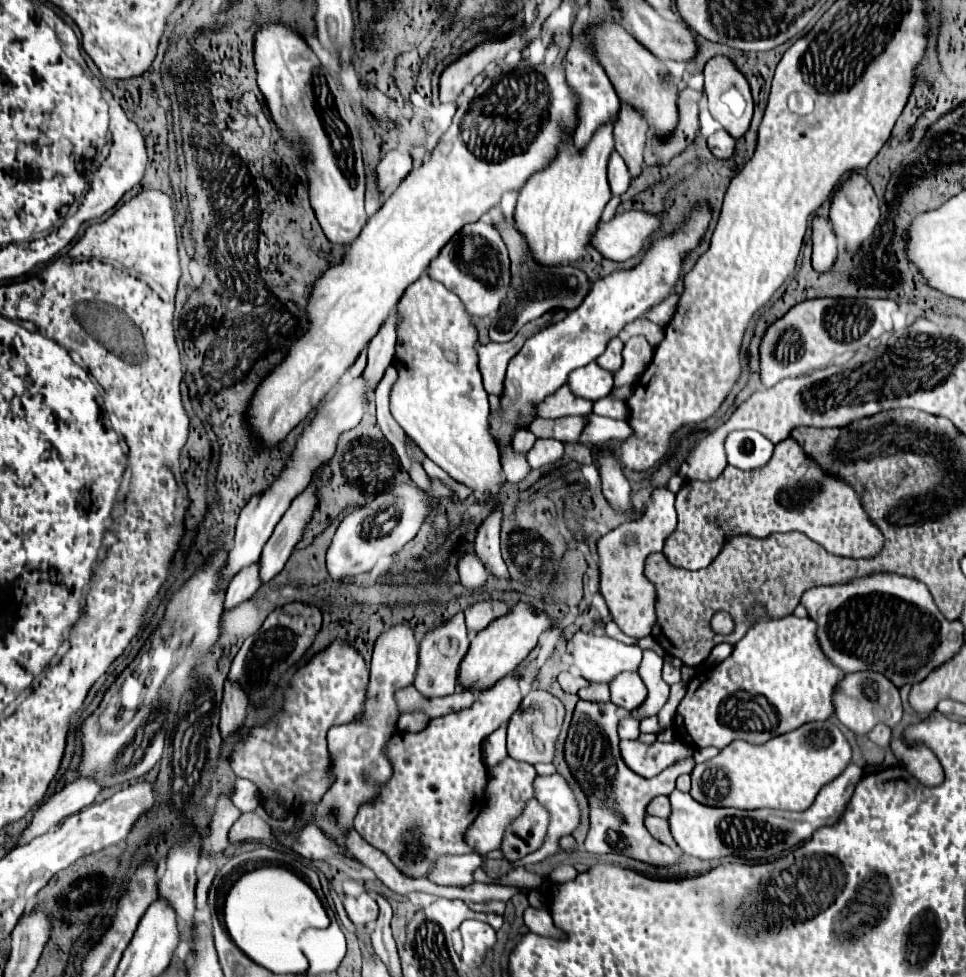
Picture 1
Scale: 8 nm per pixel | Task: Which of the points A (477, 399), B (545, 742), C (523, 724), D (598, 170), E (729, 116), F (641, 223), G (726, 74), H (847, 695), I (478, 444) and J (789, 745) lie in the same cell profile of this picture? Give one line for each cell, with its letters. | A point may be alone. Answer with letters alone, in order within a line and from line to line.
A I
B C
D
E G
F
H
J

